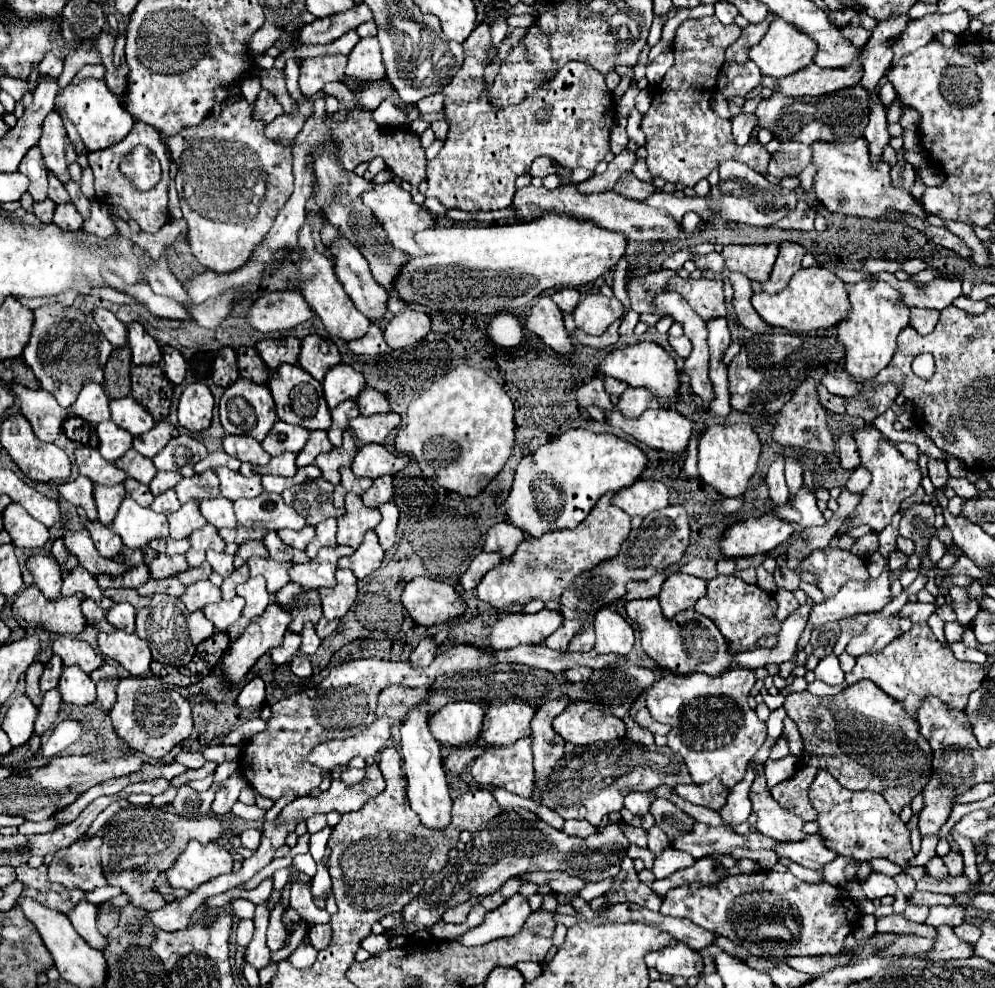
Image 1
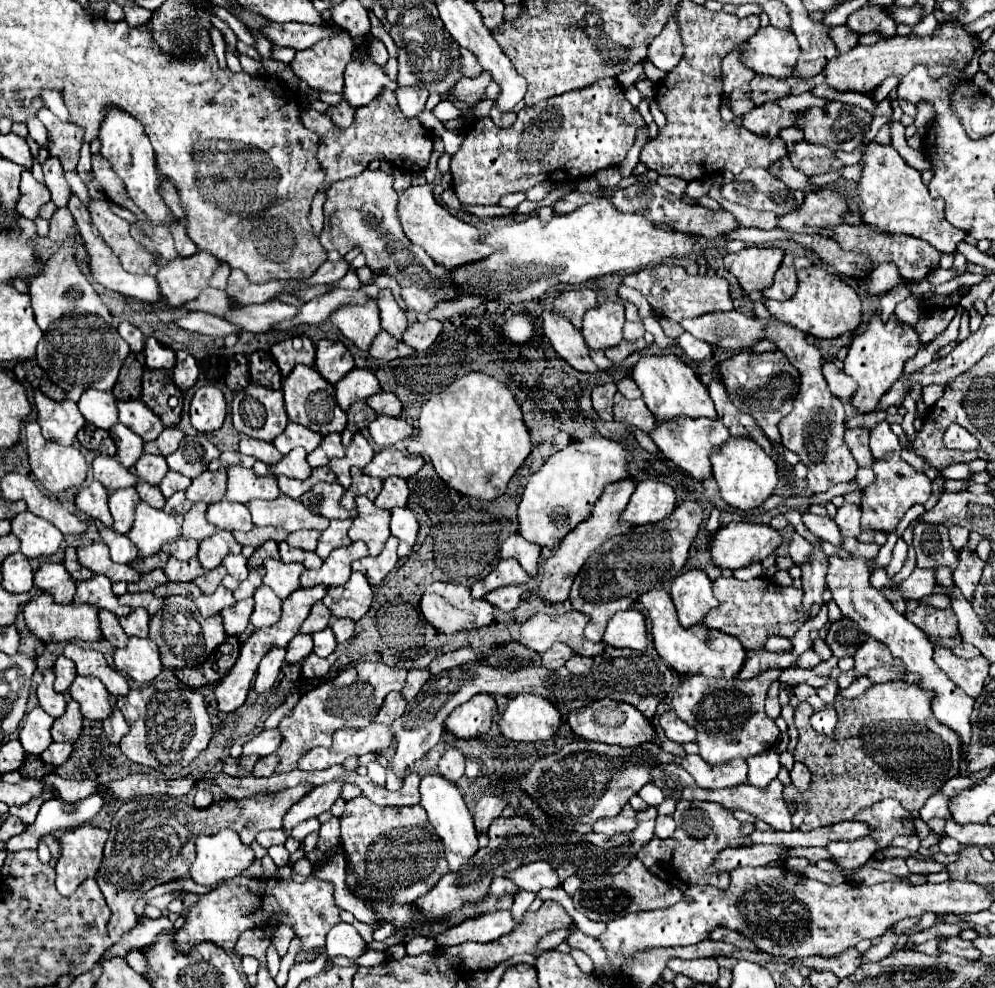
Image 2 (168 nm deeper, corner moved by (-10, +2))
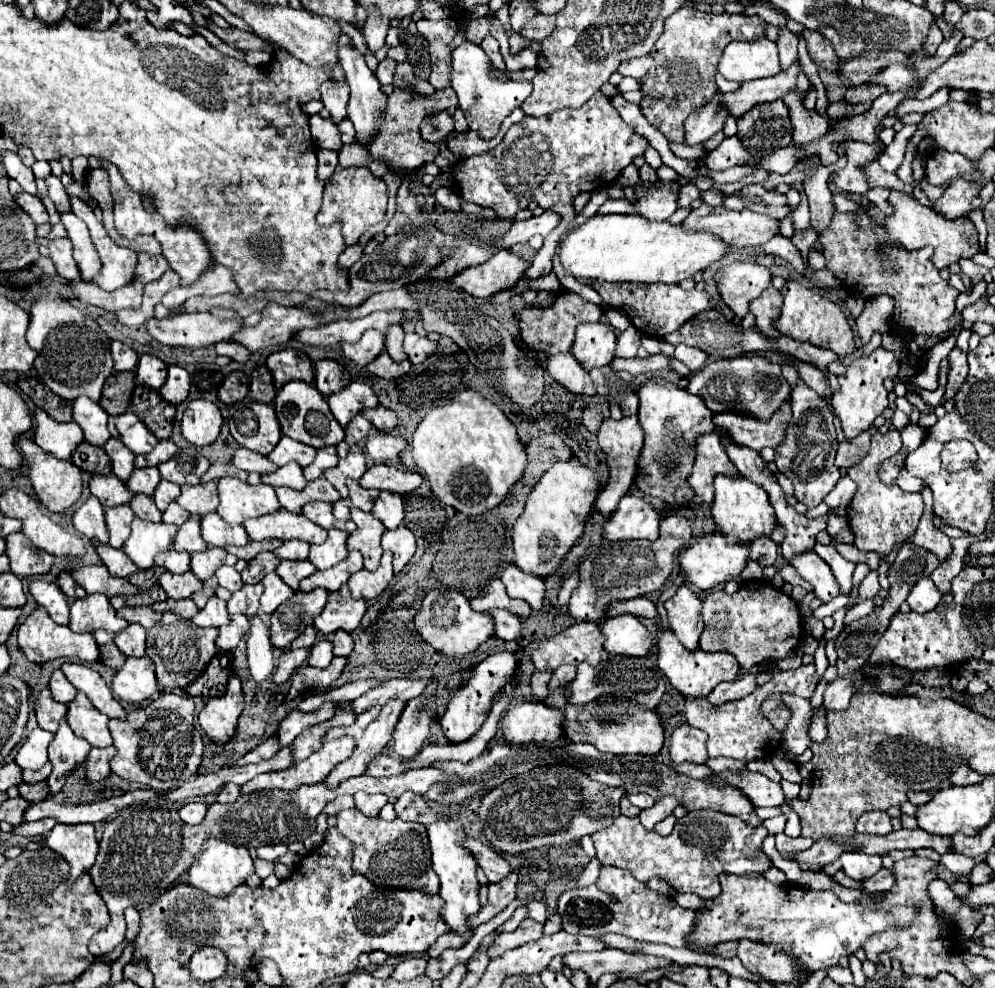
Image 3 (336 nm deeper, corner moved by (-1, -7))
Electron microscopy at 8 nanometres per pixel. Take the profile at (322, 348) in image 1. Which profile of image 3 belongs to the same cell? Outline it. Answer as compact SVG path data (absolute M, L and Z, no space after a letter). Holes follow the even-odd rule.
M320 359L314 363L314 385L324 397L344 389L350 381L350 373L338 361Z

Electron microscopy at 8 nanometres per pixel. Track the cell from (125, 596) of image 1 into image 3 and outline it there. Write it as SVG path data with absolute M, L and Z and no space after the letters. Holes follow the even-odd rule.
M122 607L118 615L128 623L140 623L146 629L154 627L162 619L162 613L156 613L150 607Z

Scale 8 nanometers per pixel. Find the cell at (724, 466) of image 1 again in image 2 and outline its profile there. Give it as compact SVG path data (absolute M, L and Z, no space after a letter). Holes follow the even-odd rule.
M729 438L729 442L719 450L719 454L711 456L713 464L713 478L719 484L723 500L741 510L753 510L759 508L775 490L779 476L777 466L773 466L773 460L749 438Z

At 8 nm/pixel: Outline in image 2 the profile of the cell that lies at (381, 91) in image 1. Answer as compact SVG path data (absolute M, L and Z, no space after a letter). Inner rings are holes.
M399 88L395 90L397 94L397 102L401 106L401 110L405 112L405 116L419 116L425 110L425 102L429 98L429 92L423 88Z

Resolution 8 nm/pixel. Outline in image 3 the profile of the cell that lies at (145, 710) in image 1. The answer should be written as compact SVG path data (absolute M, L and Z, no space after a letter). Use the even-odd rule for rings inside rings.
M162 693L146 707L132 709L126 719L110 719L108 729L118 749L110 767L116 775L140 783L144 789L170 791L196 777L204 741L194 723L194 701L188 695Z

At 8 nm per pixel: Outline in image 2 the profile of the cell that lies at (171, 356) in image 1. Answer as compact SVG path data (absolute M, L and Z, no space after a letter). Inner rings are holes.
M177 352L177 364L173 368L173 382L179 390L187 392L197 382L197 362L189 352Z

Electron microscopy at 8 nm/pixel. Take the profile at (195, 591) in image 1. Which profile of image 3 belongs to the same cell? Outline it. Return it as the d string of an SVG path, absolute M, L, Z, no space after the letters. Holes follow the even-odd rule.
M216 595L210 597L206 607L200 609L192 617L192 623L198 625L198 627L220 627L220 625L226 625L228 621L230 621L230 617L228 617L228 611L226 611L226 601L218 599Z

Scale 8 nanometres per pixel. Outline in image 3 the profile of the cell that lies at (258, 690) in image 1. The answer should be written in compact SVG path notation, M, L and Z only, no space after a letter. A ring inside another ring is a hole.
M258 613L250 617L250 635L246 641L246 653L252 679L256 683L270 679L274 673L274 655L268 637L268 625Z

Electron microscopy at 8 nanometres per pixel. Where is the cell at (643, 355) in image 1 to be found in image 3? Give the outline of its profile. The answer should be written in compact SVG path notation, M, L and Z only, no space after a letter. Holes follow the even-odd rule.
M660 377L642 383L638 389L638 399L638 421L644 429L644 449L638 457L636 485L646 495L654 495L672 505L686 505L694 499L694 491L686 483L694 461L694 439L716 429L712 423L714 415L700 397L694 397Z

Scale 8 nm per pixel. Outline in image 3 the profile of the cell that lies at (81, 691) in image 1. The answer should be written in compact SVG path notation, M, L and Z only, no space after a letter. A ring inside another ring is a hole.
M78 693L72 703L68 703L66 721L78 737L84 737L92 747L108 747L112 745L112 737L108 731L108 717L100 713L84 693Z

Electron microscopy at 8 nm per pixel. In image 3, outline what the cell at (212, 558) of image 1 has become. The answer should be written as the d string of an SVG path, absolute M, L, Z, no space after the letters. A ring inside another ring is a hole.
M222 565L218 571L216 571L216 577L218 577L218 585L228 589L228 591L240 591L242 589L242 579L240 579L240 573L234 569L234 567L228 567L228 565Z

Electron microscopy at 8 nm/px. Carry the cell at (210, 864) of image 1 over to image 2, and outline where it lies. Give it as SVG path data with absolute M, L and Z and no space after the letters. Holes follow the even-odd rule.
M223 828L213 836L199 836L195 846L197 856L191 864L189 876L203 886L235 878L255 860L251 846L245 846L235 830L229 828Z

